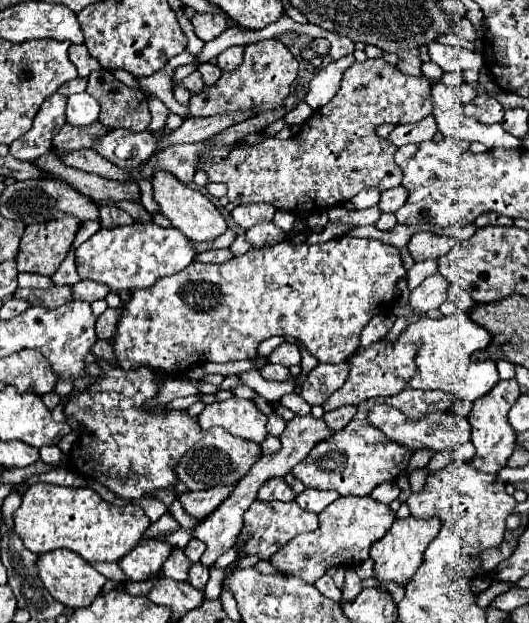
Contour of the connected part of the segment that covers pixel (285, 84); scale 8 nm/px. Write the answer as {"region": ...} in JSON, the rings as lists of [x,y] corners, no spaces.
{"region":[[[269,39],[247,45],[243,65],[237,71],[231,73],[223,71],[221,79],[213,87],[207,85],[199,95],[191,97],[189,101],[191,117],[207,117],[249,109],[257,109],[257,113],[263,113],[267,109],[279,109],[283,99],[289,95],[295,77],[297,77],[297,61],[281,41]]]}

